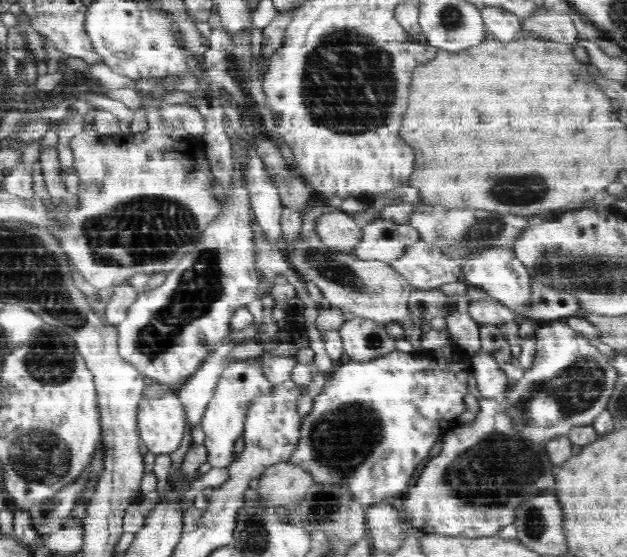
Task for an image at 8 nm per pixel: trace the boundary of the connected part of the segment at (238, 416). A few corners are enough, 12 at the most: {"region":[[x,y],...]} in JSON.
{"region":[[259,356],[230,360],[201,423],[211,467],[230,466],[258,398]]}

